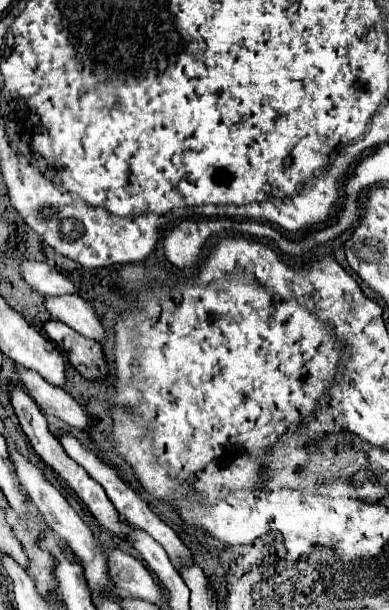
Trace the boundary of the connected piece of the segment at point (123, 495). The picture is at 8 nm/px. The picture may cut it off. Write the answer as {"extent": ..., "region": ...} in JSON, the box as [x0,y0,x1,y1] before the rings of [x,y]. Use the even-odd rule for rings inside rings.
{"extent":[60,432,192,568],"region":[[[70,432],[60,436],[60,444],[64,446],[66,454],[68,454],[74,462],[78,462],[82,468],[86,468],[86,472],[88,472],[96,482],[100,482],[100,486],[106,490],[110,502],[114,504],[114,508],[120,512],[122,518],[126,518],[126,520],[132,522],[134,526],[146,530],[156,542],[160,542],[160,544],[164,546],[164,550],[168,552],[170,560],[172,560],[172,564],[174,564],[174,568],[182,568],[184,564],[190,564],[190,562],[192,562],[192,558],[190,558],[190,550],[182,544],[182,540],[176,536],[176,532],[174,532],[168,524],[164,524],[164,522],[162,522],[162,520],[150,510],[150,506],[140,498],[140,494],[136,494],[136,492],[130,488],[130,484],[126,484],[126,482],[118,476],[118,472],[116,472],[112,466],[104,464],[104,462],[102,462],[92,450],[88,450],[88,448],[86,448],[86,446],[84,446],[74,434],[70,434]]]}

